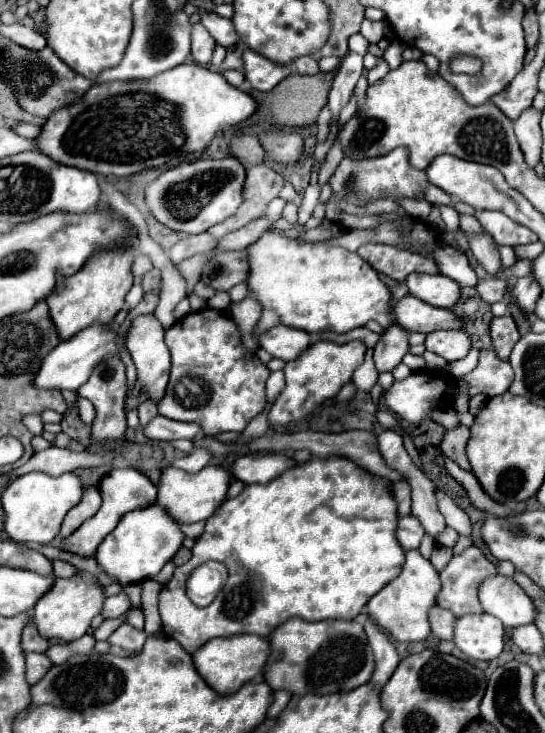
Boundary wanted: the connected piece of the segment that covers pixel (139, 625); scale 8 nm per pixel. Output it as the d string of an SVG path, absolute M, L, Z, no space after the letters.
M132 607L128 613L126 622L137 629L144 629L145 618L141 609Z

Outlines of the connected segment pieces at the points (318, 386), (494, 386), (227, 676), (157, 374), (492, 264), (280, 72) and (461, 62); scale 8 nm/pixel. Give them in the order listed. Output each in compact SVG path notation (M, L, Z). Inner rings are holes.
M359 339L343 343L343 345L333 343L333 341L313 341L297 359L293 359L285 365L283 371L285 371L287 385L267 413L269 425L273 429L285 427L291 421L299 421L299 419L311 415L323 401L333 399L339 393L339 389L345 383L349 383L353 371L363 363L365 353L367 353L367 347Z
M483 349L479 355L479 365L463 377L469 383L469 395L485 395L495 397L503 395L511 381L513 381L513 369L509 361L499 359L491 349Z
M233 635L225 639L213 639L205 643L193 655L195 667L205 683L219 695L231 695L241 689L241 685L249 681L259 681L263 677L263 669L271 657L271 645L265 637L259 635Z
M139 315L131 319L127 335L125 335L125 345L133 357L133 363L137 367L137 379L143 383L143 387L149 391L149 397L157 401L157 397L165 395L165 385L169 381L169 367L171 367L171 355L165 345L165 329L159 323L155 315Z
M475 233L469 237L469 249L475 255L475 259L485 267L489 275L495 275L501 269L499 259L499 245L493 241L489 233Z
M249 49L243 51L243 65L245 79L257 91L271 91L281 79L285 79L291 73L287 65L273 65L273 61L265 61L261 55Z
M459 57L451 61L451 71L455 73L479 73L481 71L481 61L471 59L471 57Z

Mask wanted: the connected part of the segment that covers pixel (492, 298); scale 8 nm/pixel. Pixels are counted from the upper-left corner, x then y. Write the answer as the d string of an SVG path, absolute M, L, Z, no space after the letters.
M487 277L485 281L479 281L475 289L477 289L479 297L485 299L487 303L497 303L497 301L503 301L503 299L505 299L507 287L509 287L509 283L507 283L505 279Z

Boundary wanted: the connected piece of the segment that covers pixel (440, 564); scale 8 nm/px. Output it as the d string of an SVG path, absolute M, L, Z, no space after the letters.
M437 545L435 549L433 549L433 555L431 555L431 563L433 563L433 567L439 571L439 569L445 569L445 565L449 563L449 559L453 557L453 549L449 549L449 547L443 547L443 545Z

